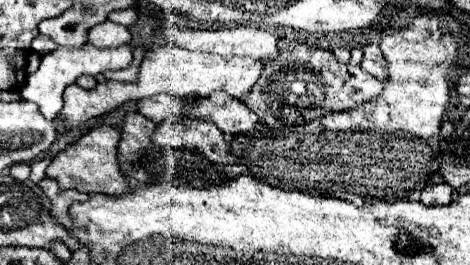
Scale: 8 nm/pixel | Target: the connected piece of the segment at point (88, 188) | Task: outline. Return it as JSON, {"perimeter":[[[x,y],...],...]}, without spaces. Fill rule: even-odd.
{"perimeter":[[[98,126],[92,128],[88,134],[66,146],[62,152],[58,152],[50,166],[46,168],[46,178],[52,178],[58,182],[60,190],[78,190],[86,194],[96,192],[108,192],[108,194],[120,194],[128,192],[128,184],[118,168],[116,160],[116,144],[120,140],[120,132],[114,126]]]}

